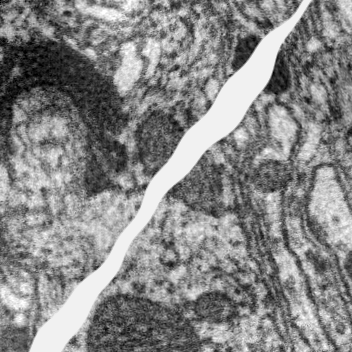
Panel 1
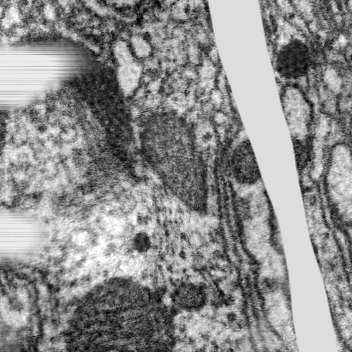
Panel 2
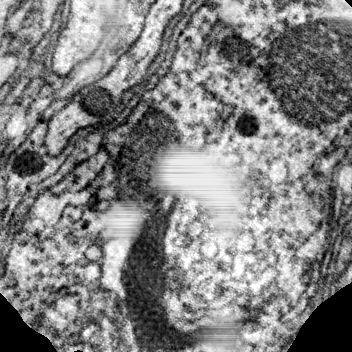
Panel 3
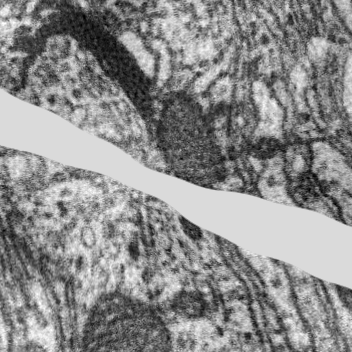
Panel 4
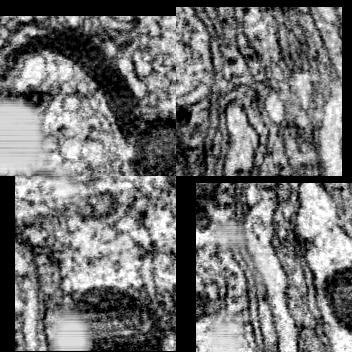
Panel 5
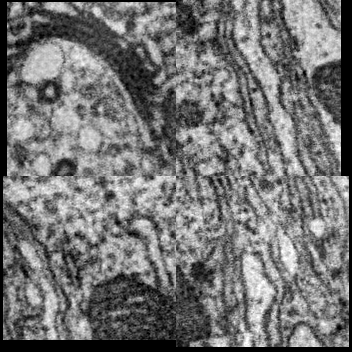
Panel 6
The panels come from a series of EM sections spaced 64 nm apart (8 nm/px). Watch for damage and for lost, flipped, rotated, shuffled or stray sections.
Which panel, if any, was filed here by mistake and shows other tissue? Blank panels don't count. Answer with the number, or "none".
none

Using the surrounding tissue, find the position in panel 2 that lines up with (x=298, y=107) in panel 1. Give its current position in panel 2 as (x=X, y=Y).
(x=315, y=87)

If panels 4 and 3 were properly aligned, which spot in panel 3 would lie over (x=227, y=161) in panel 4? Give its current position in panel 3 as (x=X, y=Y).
(x=131, y=124)

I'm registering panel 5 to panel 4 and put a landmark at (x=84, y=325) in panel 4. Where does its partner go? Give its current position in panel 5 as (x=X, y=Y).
(x=72, y=306)

